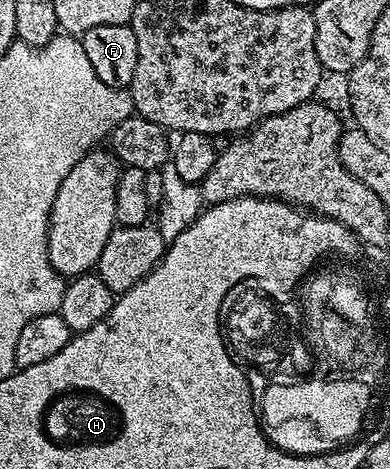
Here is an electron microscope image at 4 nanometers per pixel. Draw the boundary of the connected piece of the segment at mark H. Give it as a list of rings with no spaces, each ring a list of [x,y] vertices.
[[[75,384],[71,388],[59,388],[59,392],[54,392],[51,400],[47,400],[47,404],[43,404],[43,412],[39,412],[39,436],[43,436],[43,440],[47,440],[47,444],[51,444],[51,448],[63,448],[63,452],[83,452],[83,448],[111,448],[111,444],[121,442],[125,438],[126,432],[125,406],[119,405],[119,400],[111,400],[111,396],[107,396],[107,392],[99,392],[99,388],[79,388],[79,384]]]

